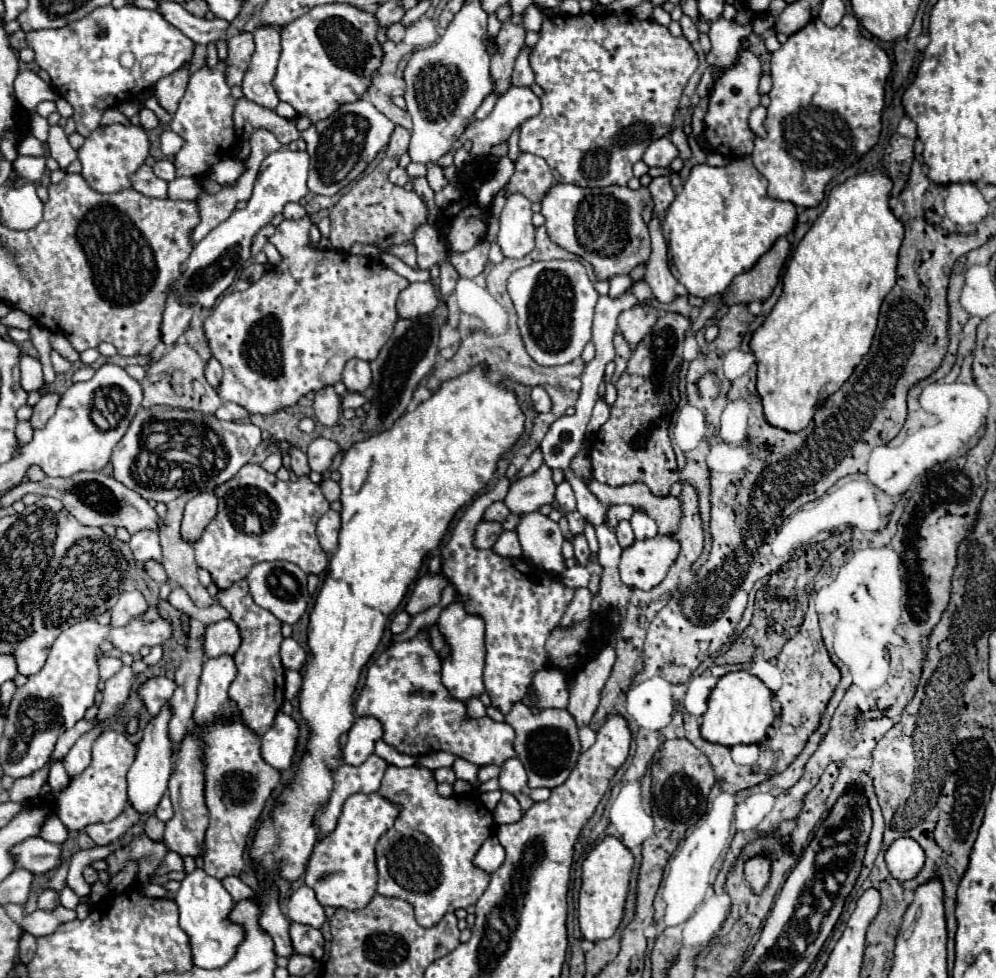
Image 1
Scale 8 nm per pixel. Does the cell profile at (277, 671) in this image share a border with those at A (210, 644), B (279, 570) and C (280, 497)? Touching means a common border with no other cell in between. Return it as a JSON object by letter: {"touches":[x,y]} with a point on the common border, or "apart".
{"A":{"touches":[239,633]},"B":{"touches":[260,605]},"C":{"touches":[232,585]}}

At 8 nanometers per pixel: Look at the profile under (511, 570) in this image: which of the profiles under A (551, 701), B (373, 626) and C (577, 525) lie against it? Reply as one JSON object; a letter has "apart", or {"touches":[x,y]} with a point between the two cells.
{"A":{"touches":[531,681]},"B":{"touches":[467,503]},"C":"apart"}

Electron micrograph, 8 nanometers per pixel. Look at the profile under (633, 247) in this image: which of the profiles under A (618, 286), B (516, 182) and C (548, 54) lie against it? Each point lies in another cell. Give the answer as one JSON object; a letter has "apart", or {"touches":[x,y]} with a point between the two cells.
{"A":{"touches":[619,275]},"B":{"touches":[547,192]},"C":{"touches":[591,186]}}

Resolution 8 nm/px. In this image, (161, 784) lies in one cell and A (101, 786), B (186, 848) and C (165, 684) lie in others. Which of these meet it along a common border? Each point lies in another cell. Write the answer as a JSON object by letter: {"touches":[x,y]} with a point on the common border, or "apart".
{"A":{"touches":[127,774]},"B":{"touches":[172,773]},"C":{"touches":[160,710]}}

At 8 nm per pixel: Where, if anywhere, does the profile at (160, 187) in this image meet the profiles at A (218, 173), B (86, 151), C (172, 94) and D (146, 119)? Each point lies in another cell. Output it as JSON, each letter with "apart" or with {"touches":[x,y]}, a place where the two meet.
{"A":"apart","B":{"touches":[133,172]},"C":"apart","D":"apart"}

